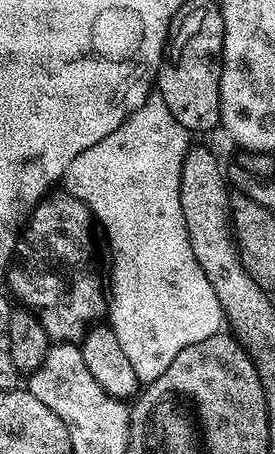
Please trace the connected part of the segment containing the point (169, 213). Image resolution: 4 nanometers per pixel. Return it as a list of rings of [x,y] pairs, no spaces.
[[[152,95],[113,135],[105,135],[101,143],[93,143],[93,147],[81,151],[67,168],[66,192],[86,207],[94,224],[98,228],[100,225],[107,236],[111,248],[111,281],[109,277],[105,317],[141,383],[165,375],[165,367],[185,347],[209,339],[209,335],[220,332],[225,325],[217,291],[213,291],[213,283],[205,279],[205,271],[201,271],[201,263],[193,255],[185,215],[181,215],[181,167],[192,141],[192,134],[173,119],[163,100]]]

